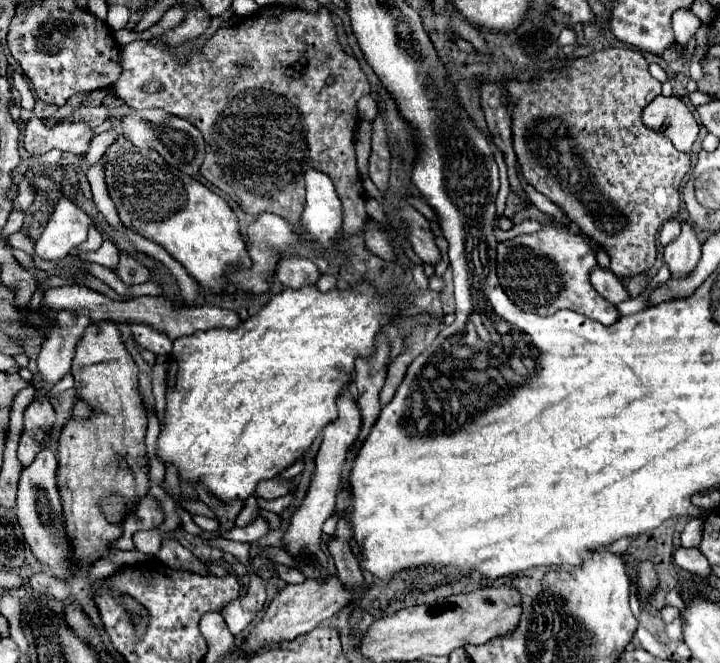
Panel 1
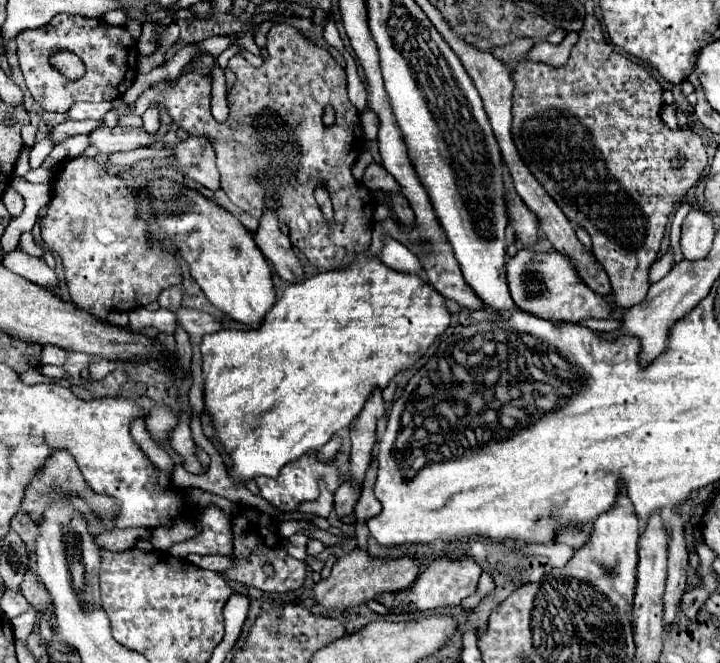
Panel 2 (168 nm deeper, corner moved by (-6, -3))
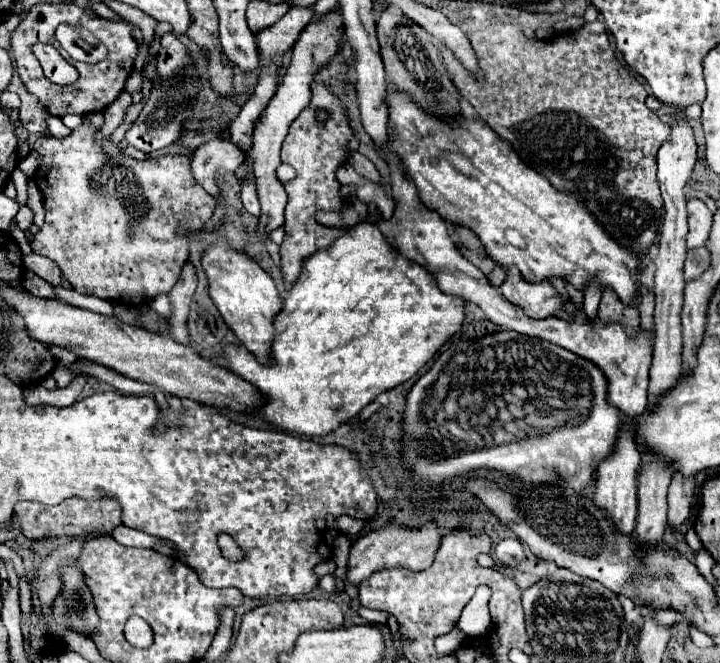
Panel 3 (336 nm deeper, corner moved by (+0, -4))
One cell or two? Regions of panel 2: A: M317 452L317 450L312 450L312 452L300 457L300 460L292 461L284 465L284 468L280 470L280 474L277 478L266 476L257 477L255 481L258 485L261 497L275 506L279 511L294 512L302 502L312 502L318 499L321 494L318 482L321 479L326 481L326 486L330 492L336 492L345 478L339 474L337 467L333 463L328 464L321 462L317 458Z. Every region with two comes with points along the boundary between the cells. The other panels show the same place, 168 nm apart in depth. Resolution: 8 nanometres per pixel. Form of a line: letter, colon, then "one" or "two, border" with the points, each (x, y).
A: one

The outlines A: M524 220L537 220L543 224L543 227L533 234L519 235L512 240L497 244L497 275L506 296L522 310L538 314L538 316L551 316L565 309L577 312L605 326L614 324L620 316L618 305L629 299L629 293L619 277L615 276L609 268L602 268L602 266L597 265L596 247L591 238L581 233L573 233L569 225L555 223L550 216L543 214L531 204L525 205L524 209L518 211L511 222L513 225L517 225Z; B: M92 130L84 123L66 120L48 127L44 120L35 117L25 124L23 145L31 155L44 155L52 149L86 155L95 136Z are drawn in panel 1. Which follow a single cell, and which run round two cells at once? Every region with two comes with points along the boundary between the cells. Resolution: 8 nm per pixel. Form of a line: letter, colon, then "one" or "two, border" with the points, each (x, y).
A: two, border (596, 264), (589, 271), (589, 282), (603, 297), (617, 306)
B: one

